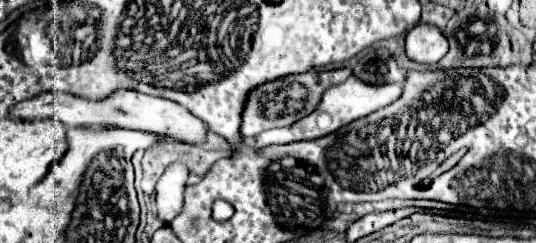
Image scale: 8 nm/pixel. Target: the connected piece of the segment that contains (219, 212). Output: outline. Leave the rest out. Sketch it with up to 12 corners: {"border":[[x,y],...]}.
{"border":[[223,200],[215,201],[212,217],[226,221],[234,214],[233,207]]}

